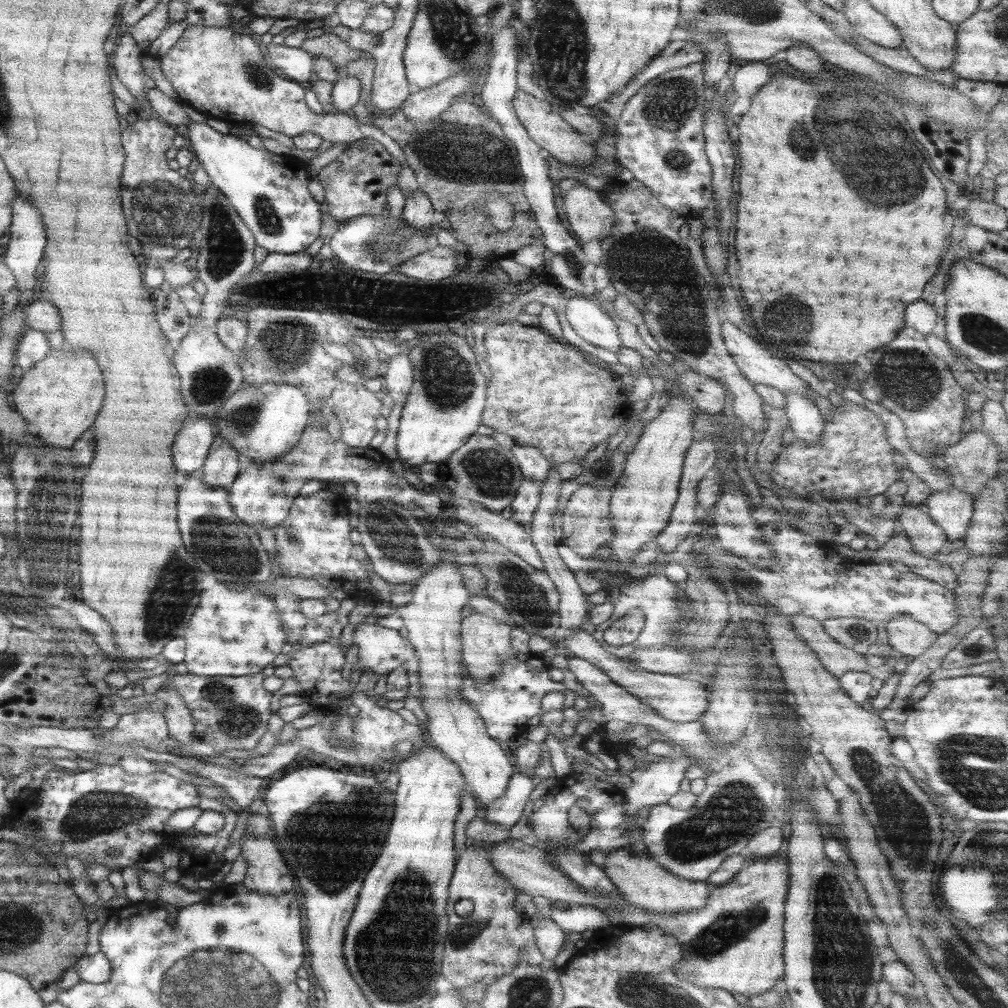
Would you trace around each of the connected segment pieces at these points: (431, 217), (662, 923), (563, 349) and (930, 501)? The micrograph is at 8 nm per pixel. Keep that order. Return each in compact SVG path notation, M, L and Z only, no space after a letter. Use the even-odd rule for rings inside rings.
M418 190L411 192L406 197L401 217L412 228L420 231L423 235L427 235L427 232L434 228L439 216L433 209L432 201Z
M774 854L771 857L767 857L766 860L760 860L753 862L749 860L745 864L744 868L734 876L734 879L726 885L710 887L711 891L708 897L708 902L704 908L697 908L696 910L691 910L690 912L683 912L682 914L663 914L663 916L656 916L655 914L650 914L647 910L644 910L641 906L636 906L635 904L630 904L629 902L621 902L619 906L623 910L623 919L626 922L625 927L643 927L646 924L656 924L661 929L664 929L667 934L671 934L674 939L680 944L680 961L677 962L675 966L675 973L679 979L683 981L692 981L695 985L699 987L714 987L719 989L727 990L729 993L737 996L738 999L743 1000L746 997L762 994L767 990L774 988L781 984L781 979L783 978L784 972L784 961L783 961L783 951L784 951L784 911L786 906L786 897L788 892L788 861L786 856L780 856L780 854Z
M515 320L508 321L504 324L498 324L498 326L492 326L486 335L484 336L484 346L486 353L485 361L487 362L490 373L492 374L491 381L488 380L488 388L486 388L486 403L484 412L481 414L482 422L484 426L492 428L496 435L503 437L511 442L511 444L521 444L522 446L530 446L540 449L541 455L546 458L552 465L559 466L562 463L572 462L580 463L582 458L585 458L586 452L592 450L596 444L600 442L609 442L620 428L622 424L628 422L628 418L631 416L632 410L628 406L627 392L624 390L620 381L620 370L618 368L602 368L598 364L594 364L590 358L586 358L584 354L574 350L574 348L568 348L564 344L560 344L554 340L548 333L542 332L543 330L538 327L532 327L522 323L518 323ZM508 412L514 412L514 416L510 417Z
M952 486L934 491L925 500L928 516L951 542L965 538L972 515L974 498Z

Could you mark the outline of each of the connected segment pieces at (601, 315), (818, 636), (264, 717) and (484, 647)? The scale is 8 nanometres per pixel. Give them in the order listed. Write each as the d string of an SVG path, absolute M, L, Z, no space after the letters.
M567 295L565 315L576 334L592 346L598 346L614 354L622 348L616 323L594 298Z
M798 613L790 617L790 624L805 645L817 654L818 660L830 674L839 677L852 670L867 672L869 665L864 655L836 642L820 621Z
M175 674L169 687L178 691L195 722L195 735L216 751L252 750L267 732L272 691L265 688L264 675L242 675L241 677L210 678L194 674Z
M470 614L461 620L461 645L463 666L467 668L473 681L487 683L501 665L502 660L516 657L511 647L511 630L514 627L496 618L486 618L480 614Z

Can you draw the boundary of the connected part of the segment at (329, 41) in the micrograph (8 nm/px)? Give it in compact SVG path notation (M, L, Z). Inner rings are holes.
M326 32L314 38L305 39L300 48L311 54L313 59L321 56L331 60L336 67L346 66L353 60L363 58L363 51L350 48L348 43L345 43L337 34Z

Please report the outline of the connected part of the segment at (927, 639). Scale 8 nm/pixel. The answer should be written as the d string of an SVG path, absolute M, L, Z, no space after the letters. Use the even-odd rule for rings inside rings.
M910 616L896 617L886 624L889 646L903 656L924 654L937 639L937 634Z

